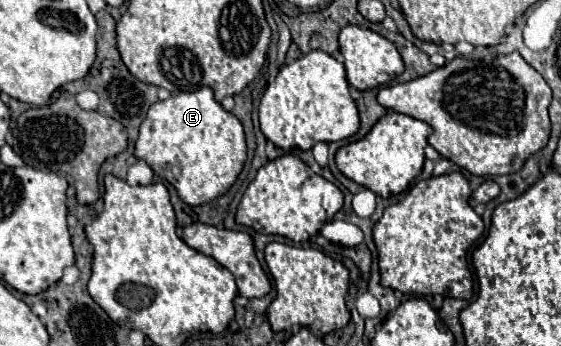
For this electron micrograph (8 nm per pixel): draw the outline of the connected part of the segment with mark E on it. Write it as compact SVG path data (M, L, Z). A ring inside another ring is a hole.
M199 88L195 92L181 92L163 102L155 102L139 128L139 138L135 144L135 156L143 158L157 176L165 178L175 186L179 198L189 206L199 206L225 194L237 180L245 158L245 134L241 122L213 98L211 88Z

